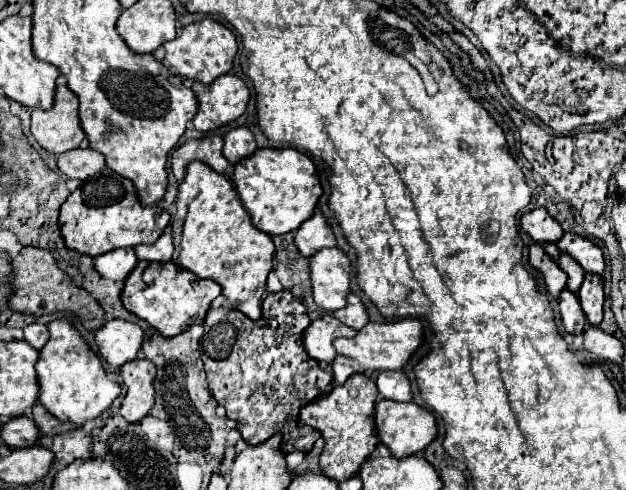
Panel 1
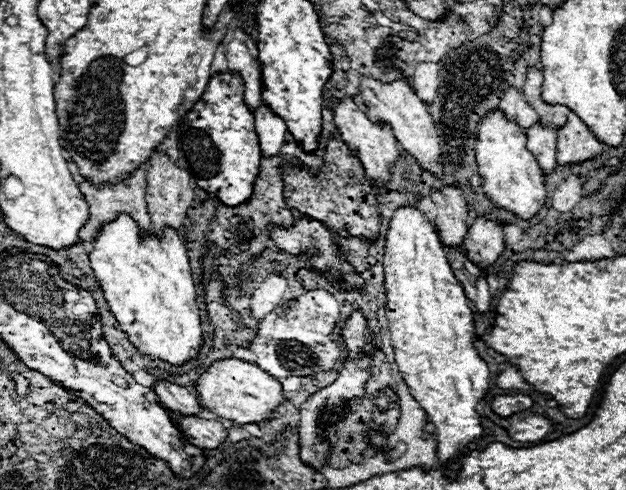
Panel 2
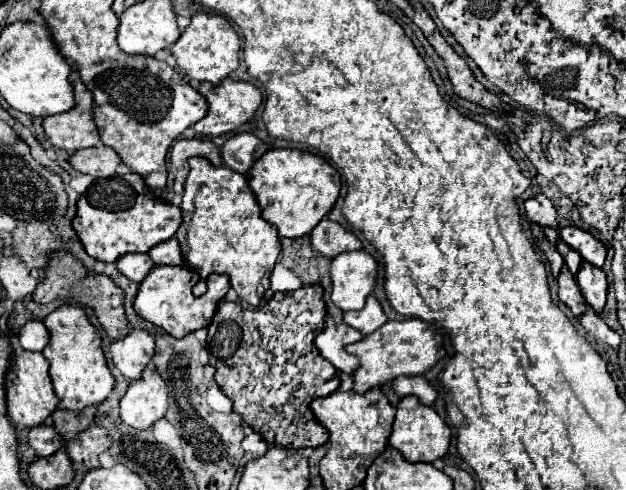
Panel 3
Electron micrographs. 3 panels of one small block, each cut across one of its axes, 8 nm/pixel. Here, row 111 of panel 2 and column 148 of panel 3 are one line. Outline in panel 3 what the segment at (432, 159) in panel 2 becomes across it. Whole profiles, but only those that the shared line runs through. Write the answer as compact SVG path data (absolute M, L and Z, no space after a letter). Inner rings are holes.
M148 366L142 378L134 380L120 400L120 418L132 428L146 430L166 414L166 408L168 386L154 366Z

